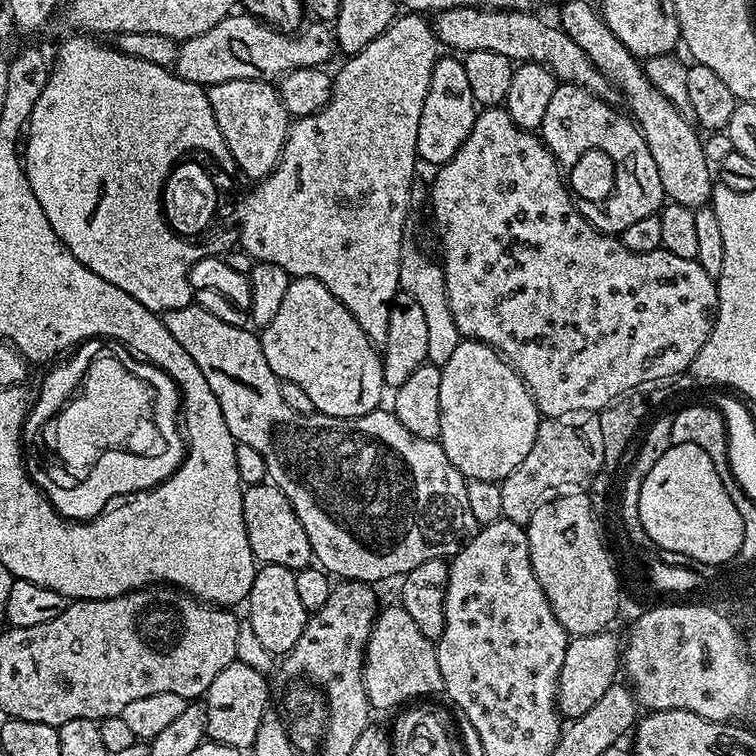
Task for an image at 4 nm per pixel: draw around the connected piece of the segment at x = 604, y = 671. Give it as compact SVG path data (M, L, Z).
M612 630L571 637L556 691L556 702L561 717L574 721L586 714L586 710L590 710L590 706L594 706L594 702L598 702L598 698L602 698L602 694L606 694L606 690L610 690L610 686L617 683L621 668L622 640L621 637L616 637Z

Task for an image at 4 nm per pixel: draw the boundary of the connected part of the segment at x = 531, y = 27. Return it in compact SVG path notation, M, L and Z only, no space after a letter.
M451 8L435 13L434 27L437 41L445 49L455 50L460 54L472 51L493 51L505 55L511 62L520 64L542 64L555 74L557 81L590 90L600 100L615 105L618 93L606 77L597 70L594 62L586 58L586 50L574 42L555 23L547 24L544 20L532 16L531 11L514 12L499 8Z

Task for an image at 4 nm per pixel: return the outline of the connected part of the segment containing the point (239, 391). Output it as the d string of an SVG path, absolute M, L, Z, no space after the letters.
M195 302L182 306L178 310L163 313L162 319L166 330L170 330L170 334L174 334L174 342L178 342L178 346L182 346L182 350L186 350L186 354L190 354L190 358L194 358L194 366L198 366L198 370L202 370L202 378L206 378L210 390L214 390L214 398L218 398L218 406L222 406L222 418L226 418L226 426L230 426L230 434L237 444L245 444L252 447L253 450L258 450L258 454L262 454L262 462L266 462L268 480L275 488L282 490L282 494L286 494L290 506L294 506L294 514L298 514L298 522L302 522L302 526L306 530L306 538L310 538L315 563L325 572L333 577L340 576L336 578L341 581L377 582L376 580L388 580L391 576L403 578L407 572L414 570L414 566L422 566L422 562L439 561L439 556L445 556L445 558L455 556L476 535L478 525L466 498L466 481L462 473L450 462L450 458L446 458L446 450L442 450L439 440L427 440L410 434L410 430L406 430L406 426L402 426L402 422L398 422L398 418L390 410L377 410L353 420L319 414L298 414L294 410L290 410L290 406L286 406L286 398L282 398L280 389L282 381L274 374L274 370L270 370L270 366L266 362L266 354L262 354L260 337L255 331L248 332L247 327L222 322L221 319L216 318Z

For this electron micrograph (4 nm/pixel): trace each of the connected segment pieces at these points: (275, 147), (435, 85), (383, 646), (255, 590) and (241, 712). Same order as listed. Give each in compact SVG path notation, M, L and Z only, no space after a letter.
M238 78L234 82L218 82L206 88L210 110L214 110L214 122L230 146L237 169L249 176L249 181L259 182L276 169L284 143L288 137L290 117L282 106L277 85L267 80Z
M452 54L444 55L437 59L434 70L430 74L430 90L426 90L426 102L422 102L422 118L418 118L416 154L423 163L425 160L426 163L432 164L431 166L450 162L450 158L458 154L462 142L466 142L474 126L478 111L469 79L466 78L463 59Z
M393 606L385 612L383 609L377 615L376 625L372 627L372 634L368 639L368 648L364 651L364 685L368 703L373 709L399 709L409 702L419 701L416 700L419 696L428 696L431 692L439 693L443 689L436 645L426 638L426 634L422 634L422 630L418 630L414 618L410 618L404 608Z
M260 564L254 574L254 582L248 586L248 624L252 627L252 636L268 652L273 652L277 658L283 657L302 638L302 630L308 625L309 612L302 606L298 599L298 582L296 572L286 566L274 566L273 564Z
M234 662L210 682L206 693L204 713L208 723L207 739L241 750L251 749L258 738L258 726L262 726L268 708L268 680L256 668Z

